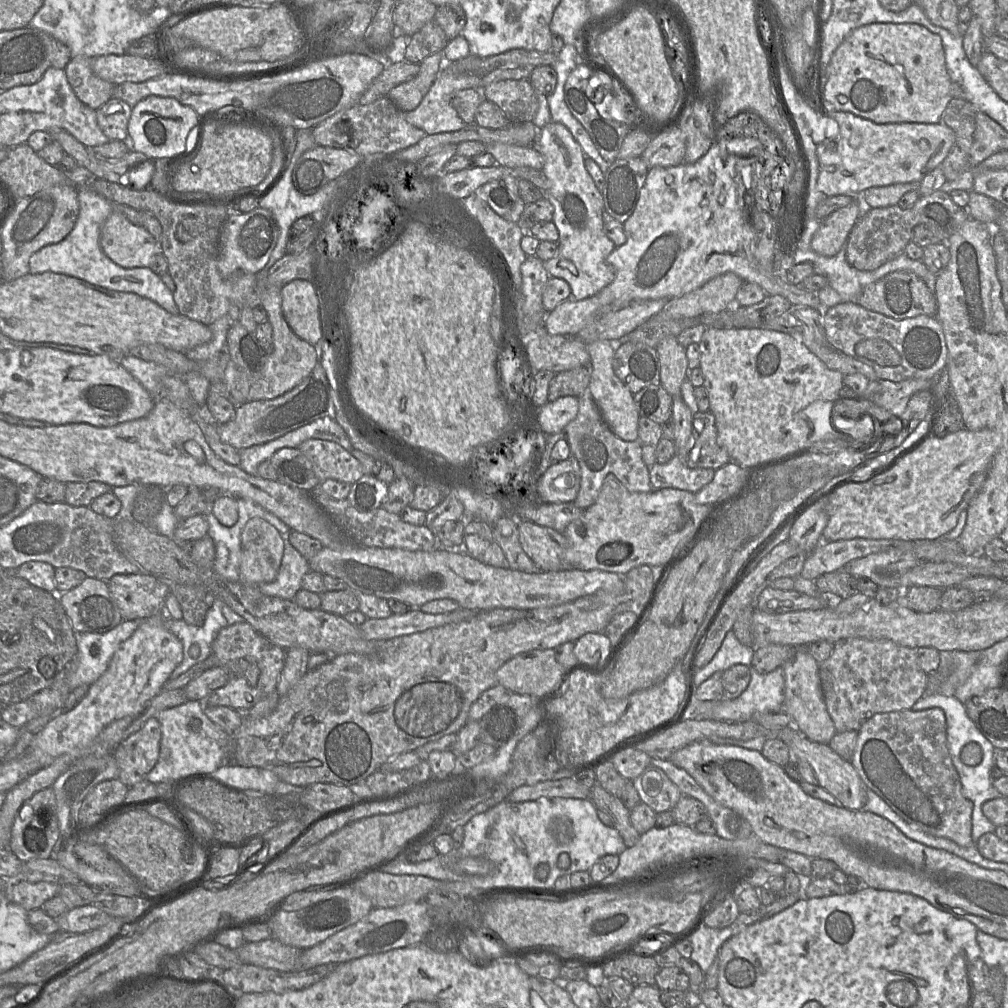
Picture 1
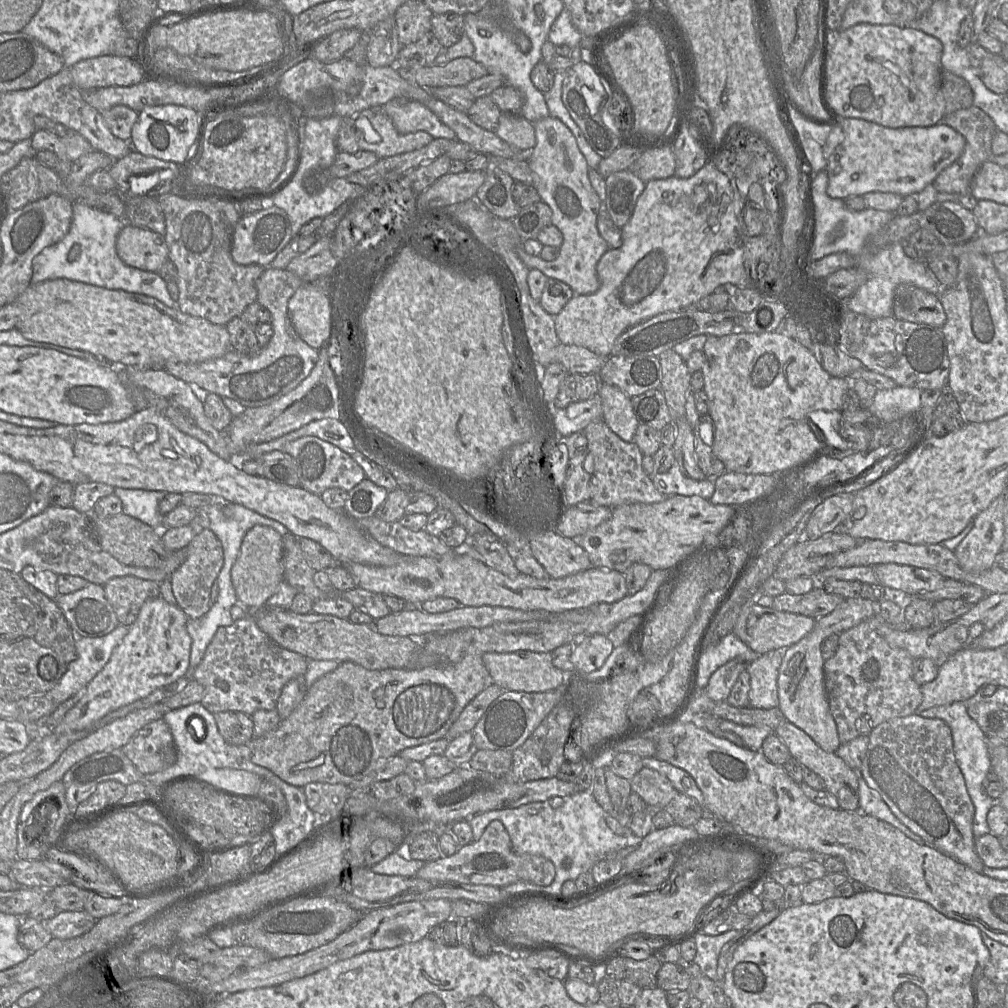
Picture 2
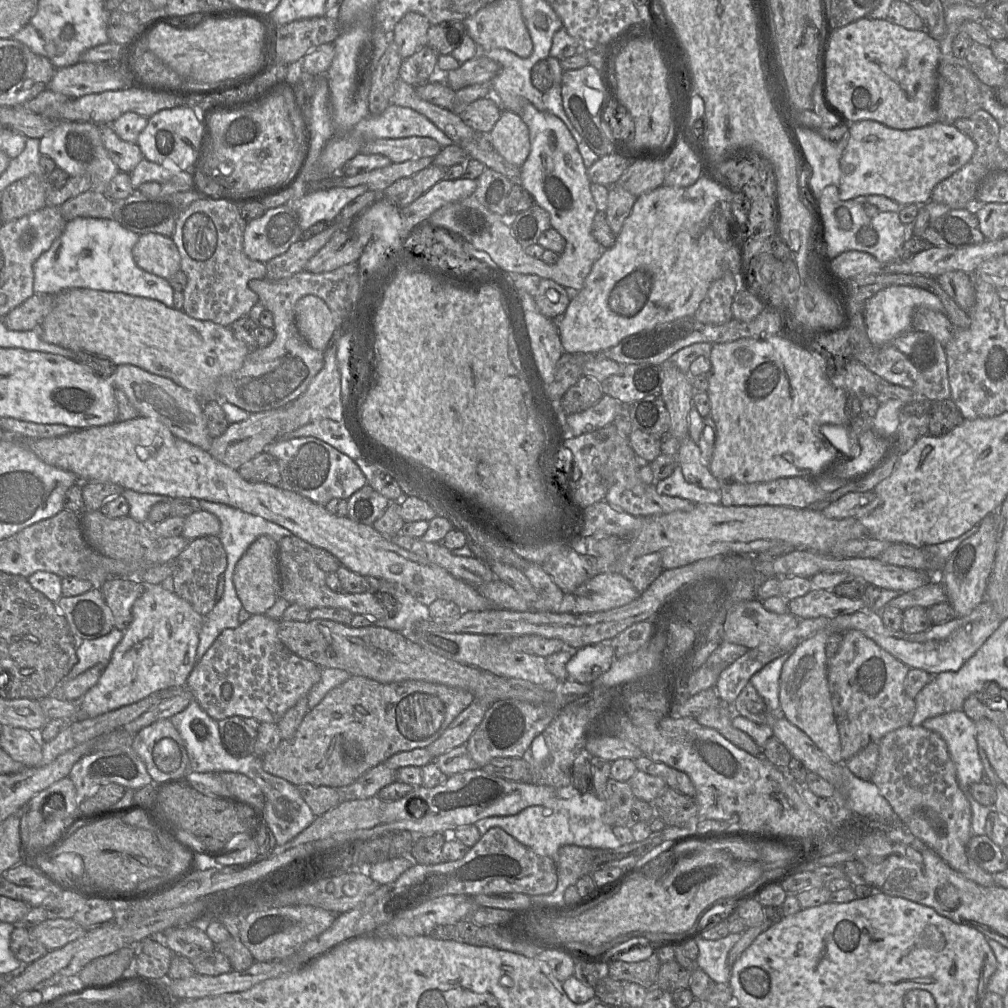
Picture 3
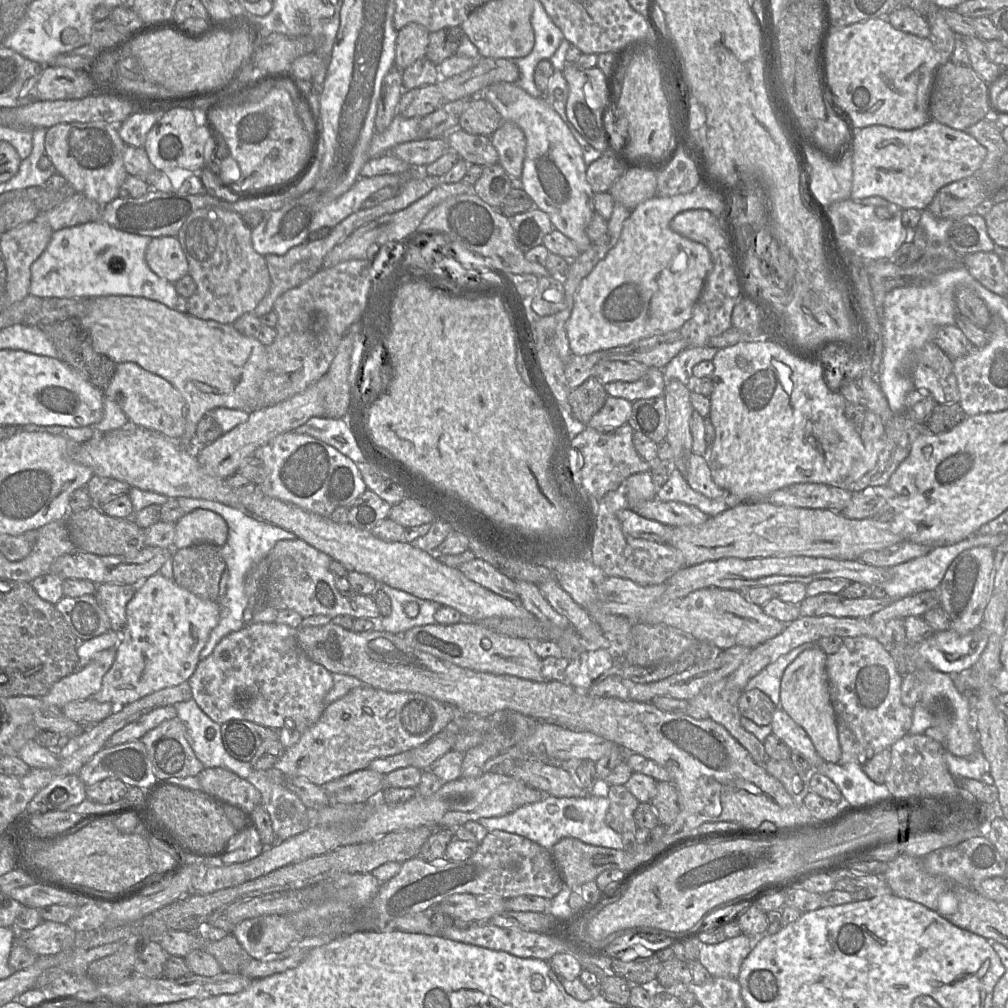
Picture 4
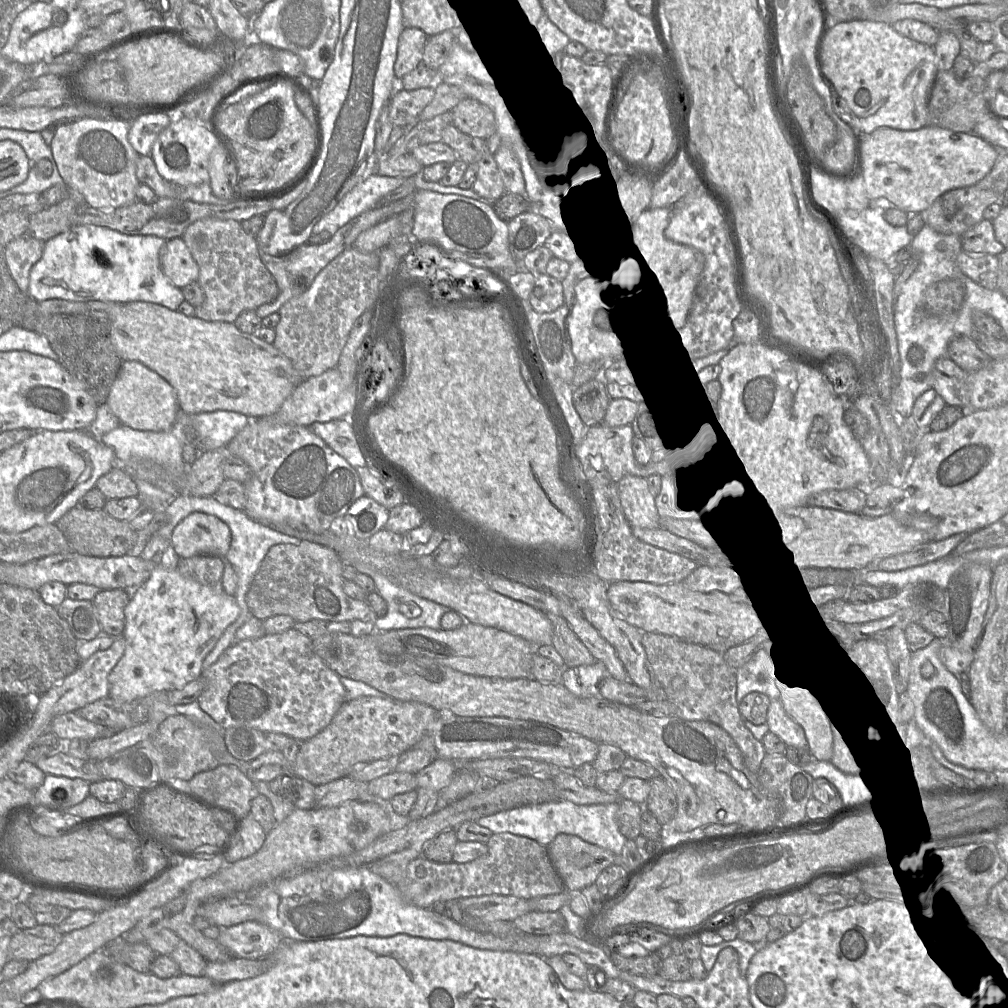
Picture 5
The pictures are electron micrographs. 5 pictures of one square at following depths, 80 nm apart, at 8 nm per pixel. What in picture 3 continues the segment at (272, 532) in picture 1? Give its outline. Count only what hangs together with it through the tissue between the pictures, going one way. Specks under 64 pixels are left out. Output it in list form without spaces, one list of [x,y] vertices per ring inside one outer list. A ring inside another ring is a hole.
[[[266,535],[257,538],[237,562],[233,582],[243,608],[251,615],[265,614],[280,594],[278,542]]]

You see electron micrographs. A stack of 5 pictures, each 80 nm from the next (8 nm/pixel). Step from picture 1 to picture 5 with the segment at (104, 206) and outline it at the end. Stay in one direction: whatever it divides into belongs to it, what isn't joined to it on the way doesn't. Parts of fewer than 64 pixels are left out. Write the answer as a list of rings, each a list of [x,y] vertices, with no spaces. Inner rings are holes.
[[[96,225],[72,227],[45,243],[42,257],[30,270],[28,295],[37,302],[49,299],[102,300],[118,303],[145,301],[178,311],[185,297],[182,290],[164,274],[160,265],[160,251],[166,241],[155,235],[124,234]]]

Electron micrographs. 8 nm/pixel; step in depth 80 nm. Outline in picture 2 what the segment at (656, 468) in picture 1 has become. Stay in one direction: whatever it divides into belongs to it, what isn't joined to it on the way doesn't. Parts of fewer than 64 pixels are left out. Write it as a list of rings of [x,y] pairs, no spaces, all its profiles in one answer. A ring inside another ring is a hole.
[[[676,462],[668,472],[655,474],[651,480],[658,492],[663,493],[666,497],[673,495],[699,496],[709,500],[715,491],[714,483],[708,478],[696,481],[685,477]]]

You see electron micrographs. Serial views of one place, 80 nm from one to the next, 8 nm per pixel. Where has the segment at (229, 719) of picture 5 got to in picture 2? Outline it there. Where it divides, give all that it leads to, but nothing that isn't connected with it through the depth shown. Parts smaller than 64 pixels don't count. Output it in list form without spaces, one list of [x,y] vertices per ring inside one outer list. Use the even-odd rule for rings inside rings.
[[[251,616],[234,621],[230,626],[220,627],[200,664],[193,670],[191,678],[204,688],[201,704],[212,714],[238,711],[252,715],[257,710],[273,710],[283,687],[292,679],[305,675],[309,660],[304,656],[280,647],[256,624]]]

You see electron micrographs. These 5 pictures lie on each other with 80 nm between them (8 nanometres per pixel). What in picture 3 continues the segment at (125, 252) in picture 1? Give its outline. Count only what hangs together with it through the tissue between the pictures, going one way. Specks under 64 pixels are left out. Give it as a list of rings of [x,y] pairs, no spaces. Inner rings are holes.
[[[159,233],[139,235],[132,249],[138,267],[165,279],[181,269],[180,253],[171,237]]]

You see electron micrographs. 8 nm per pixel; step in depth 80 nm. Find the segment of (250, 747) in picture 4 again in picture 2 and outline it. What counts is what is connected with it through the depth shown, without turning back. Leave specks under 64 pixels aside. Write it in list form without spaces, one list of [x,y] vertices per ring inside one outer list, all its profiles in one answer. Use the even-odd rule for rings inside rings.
[[[224,711],[213,714],[218,730],[224,740],[232,745],[249,745],[254,738],[254,724],[251,715],[238,711]]]

